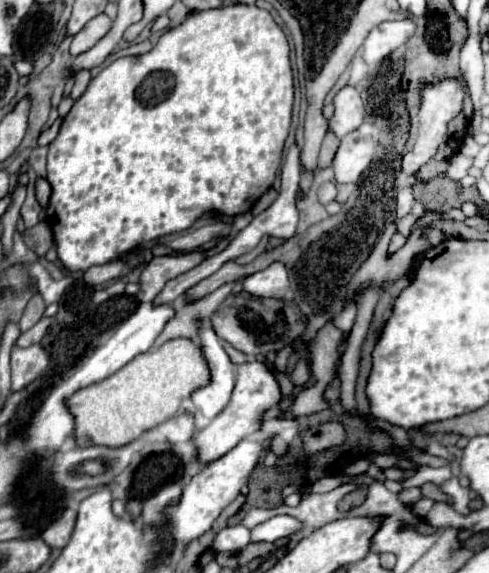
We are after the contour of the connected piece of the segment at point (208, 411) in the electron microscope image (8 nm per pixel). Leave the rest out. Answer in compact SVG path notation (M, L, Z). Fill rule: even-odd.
M212 329L200 331L200 345L202 345L204 357L208 361L212 379L206 387L194 391L190 399L192 399L198 413L202 413L206 419L212 419L230 401L234 381L236 381L236 367L232 365L230 357L222 349L222 345Z

